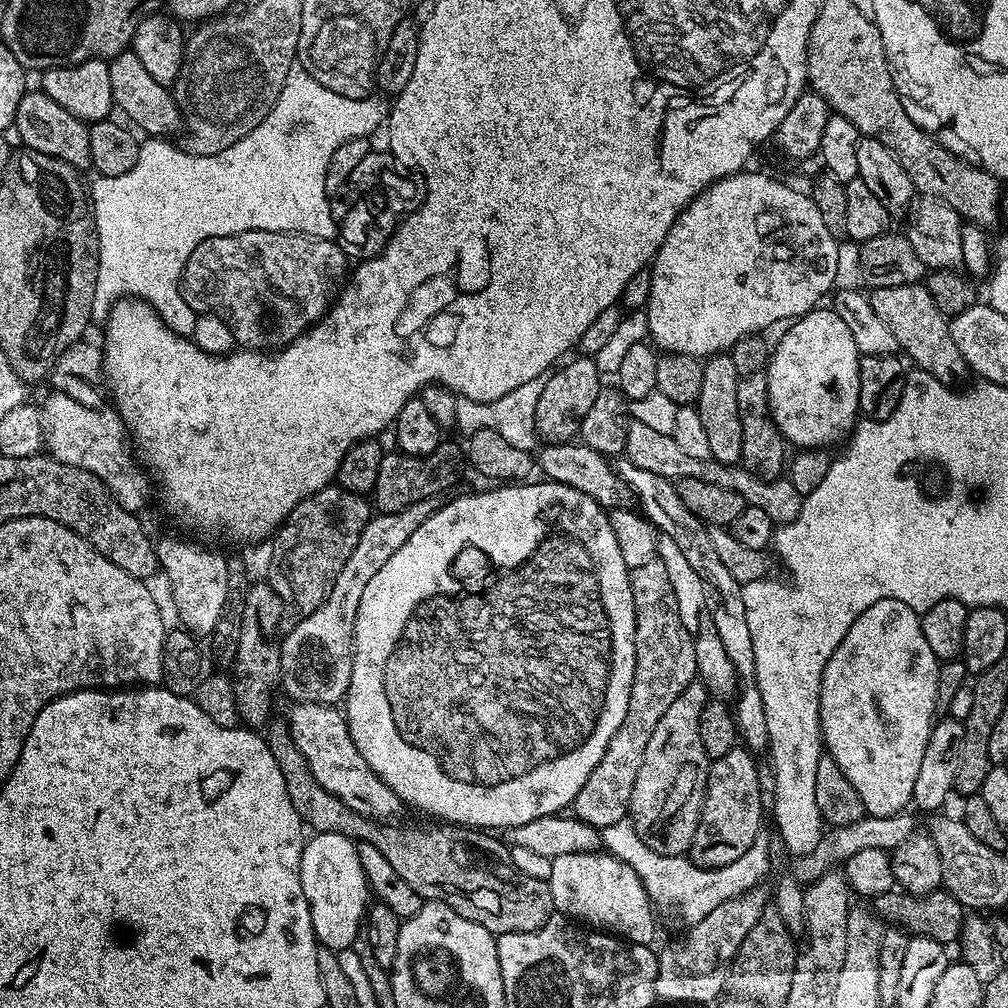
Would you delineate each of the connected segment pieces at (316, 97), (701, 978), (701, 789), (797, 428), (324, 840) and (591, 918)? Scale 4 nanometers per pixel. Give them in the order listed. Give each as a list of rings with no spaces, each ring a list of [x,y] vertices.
[[[303,63],[293,64],[274,106],[266,114],[266,118],[262,118],[260,125],[250,135],[242,137],[238,142],[234,142],[234,146],[230,146],[226,150],[195,156],[192,152],[183,152],[182,149],[168,144],[172,142],[167,139],[148,138],[140,144],[137,165],[132,170],[127,170],[124,174],[119,174],[118,177],[101,175],[95,177],[96,181],[93,182],[92,188],[90,184],[90,207],[92,219],[96,222],[98,246],[100,247],[100,261],[96,276],[104,276],[104,292],[100,292],[100,296],[94,296],[94,300],[100,300],[100,304],[104,304],[104,308],[111,312],[117,302],[123,301],[125,298],[135,298],[146,304],[152,311],[157,312],[161,320],[171,326],[178,335],[191,337],[196,330],[197,313],[192,305],[184,301],[182,277],[190,254],[194,254],[194,250],[206,238],[229,236],[250,230],[270,230],[271,232],[297,232],[300,236],[313,236],[319,240],[337,239],[336,220],[333,216],[334,204],[330,199],[330,193],[326,190],[326,170],[330,166],[330,158],[334,158],[334,150],[338,150],[338,146],[342,146],[348,140],[371,137],[372,128],[368,125],[368,116],[375,114],[376,104],[372,100],[355,100],[352,96],[343,96],[342,93],[335,92],[334,89],[327,88],[324,84],[319,84],[311,74],[313,75]]]
[[[757,886],[732,897],[710,914],[695,921],[685,940],[672,944],[669,948],[659,949],[658,978],[656,979],[656,995],[661,1001],[673,1000],[676,1004],[708,1004],[719,1001],[724,983],[729,983],[732,961],[736,959],[736,951],[742,946],[746,934],[760,920],[765,911],[764,903],[770,900],[770,892],[764,886]]]
[[[699,679],[692,680],[662,714],[650,742],[634,790],[630,794],[628,816],[642,842],[660,855],[683,856],[691,850],[707,790],[709,759],[698,734],[702,706],[710,698],[708,688]]]
[[[817,306],[813,308],[811,312],[791,321],[791,323],[783,329],[783,331],[785,330],[784,337],[782,337],[777,344],[774,344],[774,347],[771,349],[770,359],[766,369],[768,374],[768,409],[772,411],[774,422],[778,426],[778,430],[784,435],[785,441],[787,441],[789,445],[797,444],[795,447],[800,450],[827,449],[835,440],[842,439],[841,441],[843,441],[857,423],[860,410],[860,358],[862,353],[855,344],[851,326],[847,325],[831,307],[824,307],[825,306]]]
[[[337,832],[313,833],[305,841],[300,859],[300,877],[303,893],[311,908],[311,922],[317,941],[334,950],[348,947],[355,940],[360,924],[362,928],[370,904],[368,879],[357,843]]]
[[[604,850],[562,854],[552,860],[552,873],[547,882],[557,913],[585,925],[593,924],[591,927],[596,930],[611,930],[617,937],[634,944],[653,943],[657,913],[652,900],[638,874],[616,856]]]

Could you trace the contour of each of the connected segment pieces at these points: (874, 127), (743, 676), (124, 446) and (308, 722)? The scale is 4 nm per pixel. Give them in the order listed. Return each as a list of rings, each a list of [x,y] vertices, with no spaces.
[[[825,2],[820,7],[820,17],[814,22],[808,39],[808,84],[811,91],[823,96],[839,115],[845,116],[865,137],[876,138],[881,132],[892,132],[900,136],[900,120],[907,114],[905,106],[900,105],[901,93],[894,79],[893,69],[888,67],[888,51],[880,37],[879,27],[867,15],[858,14],[850,2],[832,4]]]
[[[627,458],[617,459],[614,471],[621,481],[625,480],[628,483],[629,490],[636,494],[640,502],[639,509],[646,519],[663,535],[674,538],[674,543],[689,560],[690,566],[694,566],[697,574],[703,576],[710,585],[711,591],[714,593],[712,621],[718,630],[718,638],[722,638],[722,646],[726,646],[726,654],[730,658],[730,662],[734,662],[738,681],[738,691],[734,697],[736,731],[743,747],[747,748],[749,752],[753,754],[767,753],[766,706],[762,706],[762,694],[756,685],[754,642],[750,642],[750,630],[746,626],[746,606],[742,602],[742,594],[744,593],[742,585],[722,564],[722,559],[714,550],[711,534],[704,521],[699,520],[690,510],[686,510],[686,502],[682,502],[682,498],[678,497],[673,481],[634,466]]]
[[[53,391],[51,395],[42,404],[47,455],[66,466],[74,466],[94,474],[126,511],[143,513],[148,499],[154,496],[154,484],[130,443],[130,436],[120,413],[115,410],[104,412],[103,407],[87,408],[82,406],[82,402],[74,402],[74,398],[64,392]]]
[[[296,702],[291,706],[286,717],[288,730],[316,781],[361,816],[381,822],[396,818],[402,809],[400,795],[390,790],[390,786],[369,768],[366,758],[362,758],[358,746],[354,746],[343,711],[330,704]]]

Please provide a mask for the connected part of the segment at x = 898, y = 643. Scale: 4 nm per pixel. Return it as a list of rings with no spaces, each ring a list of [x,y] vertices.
[[[894,598],[879,600],[874,602],[874,606],[862,610],[862,614],[858,614],[854,626],[850,626],[850,630],[846,630],[846,638],[842,638],[842,642],[838,646],[838,650],[834,650],[830,662],[826,662],[820,683],[820,735],[822,744],[827,755],[832,756],[834,762],[838,762],[838,766],[844,768],[844,772],[850,778],[858,798],[862,798],[865,813],[869,816],[898,816],[907,809],[904,807],[909,807],[912,804],[914,782],[918,782],[918,770],[922,766],[922,754],[926,754],[926,742],[930,742],[932,725],[938,716],[936,695],[938,694],[938,670],[940,666],[941,661],[936,659],[934,650],[930,650],[930,645],[926,643],[926,638],[922,634],[920,616],[914,610],[910,610],[910,606],[906,606],[906,602],[898,602]]]

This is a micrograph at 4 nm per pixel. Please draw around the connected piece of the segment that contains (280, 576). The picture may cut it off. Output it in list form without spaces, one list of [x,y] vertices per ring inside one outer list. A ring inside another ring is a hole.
[[[329,486],[310,494],[297,504],[287,520],[280,525],[278,536],[286,541],[276,548],[272,565],[268,568],[266,583],[282,598],[285,606],[290,606],[293,617],[309,616],[326,602],[330,590],[342,566],[346,566],[362,530],[370,519],[370,504],[358,492],[347,492],[339,486]]]

